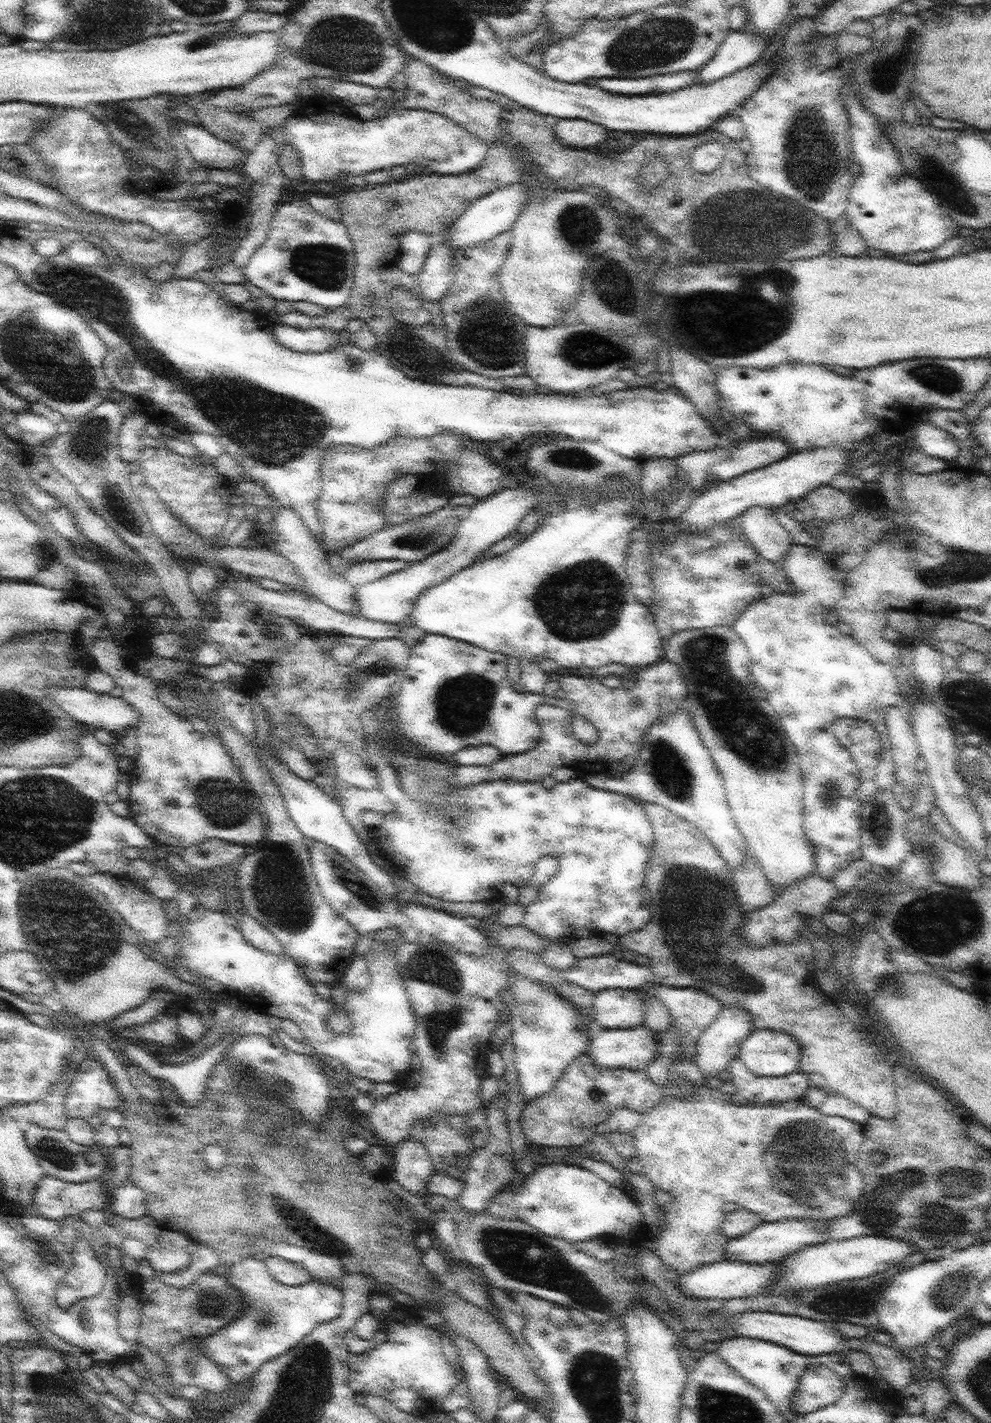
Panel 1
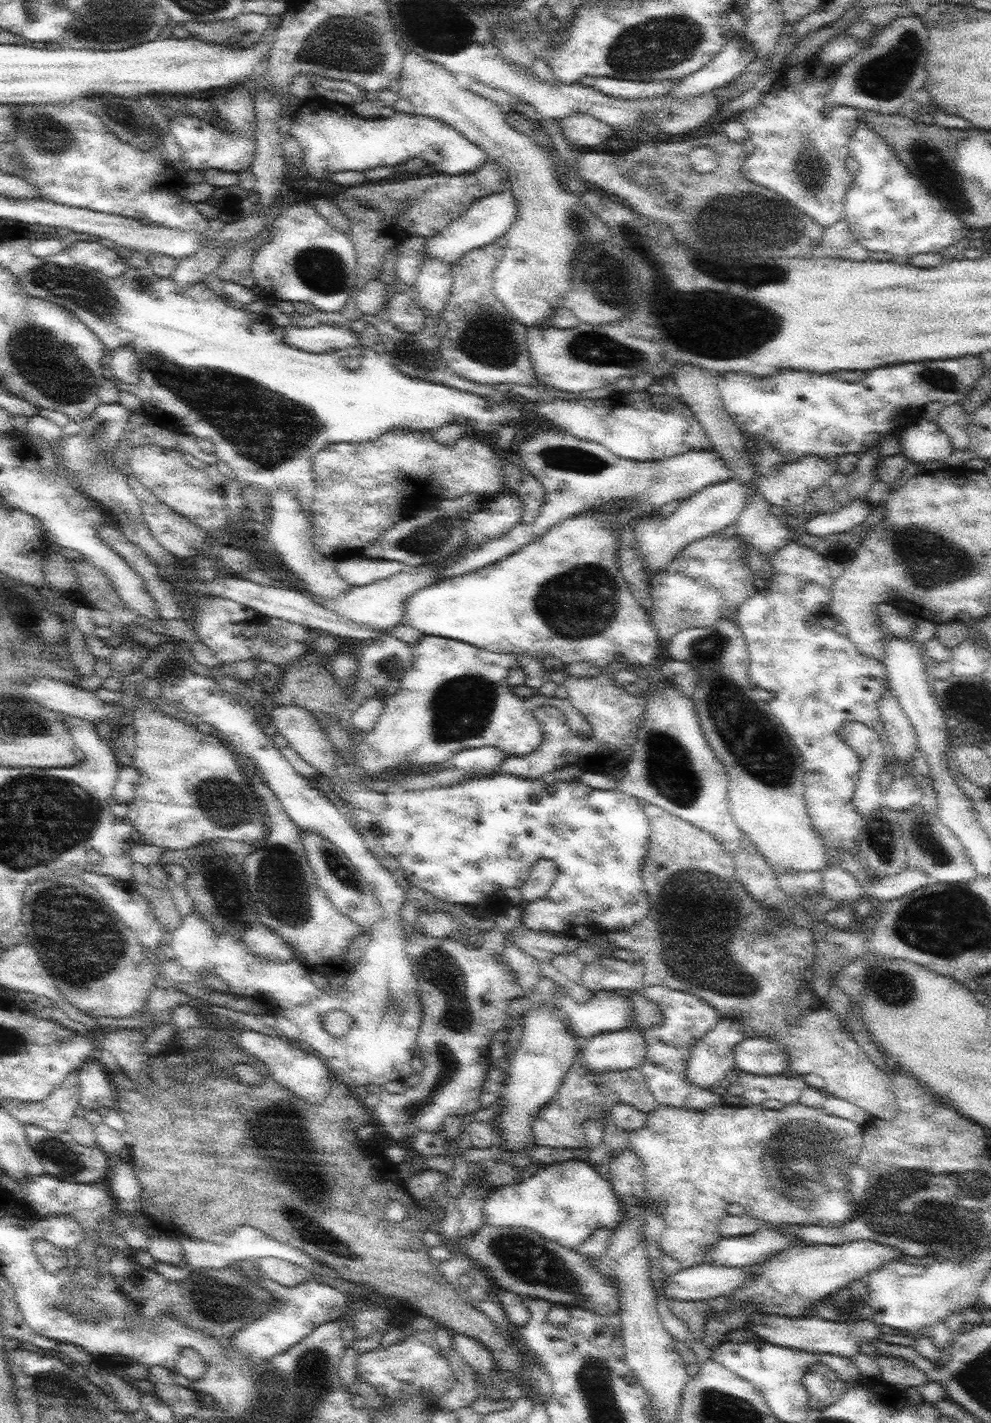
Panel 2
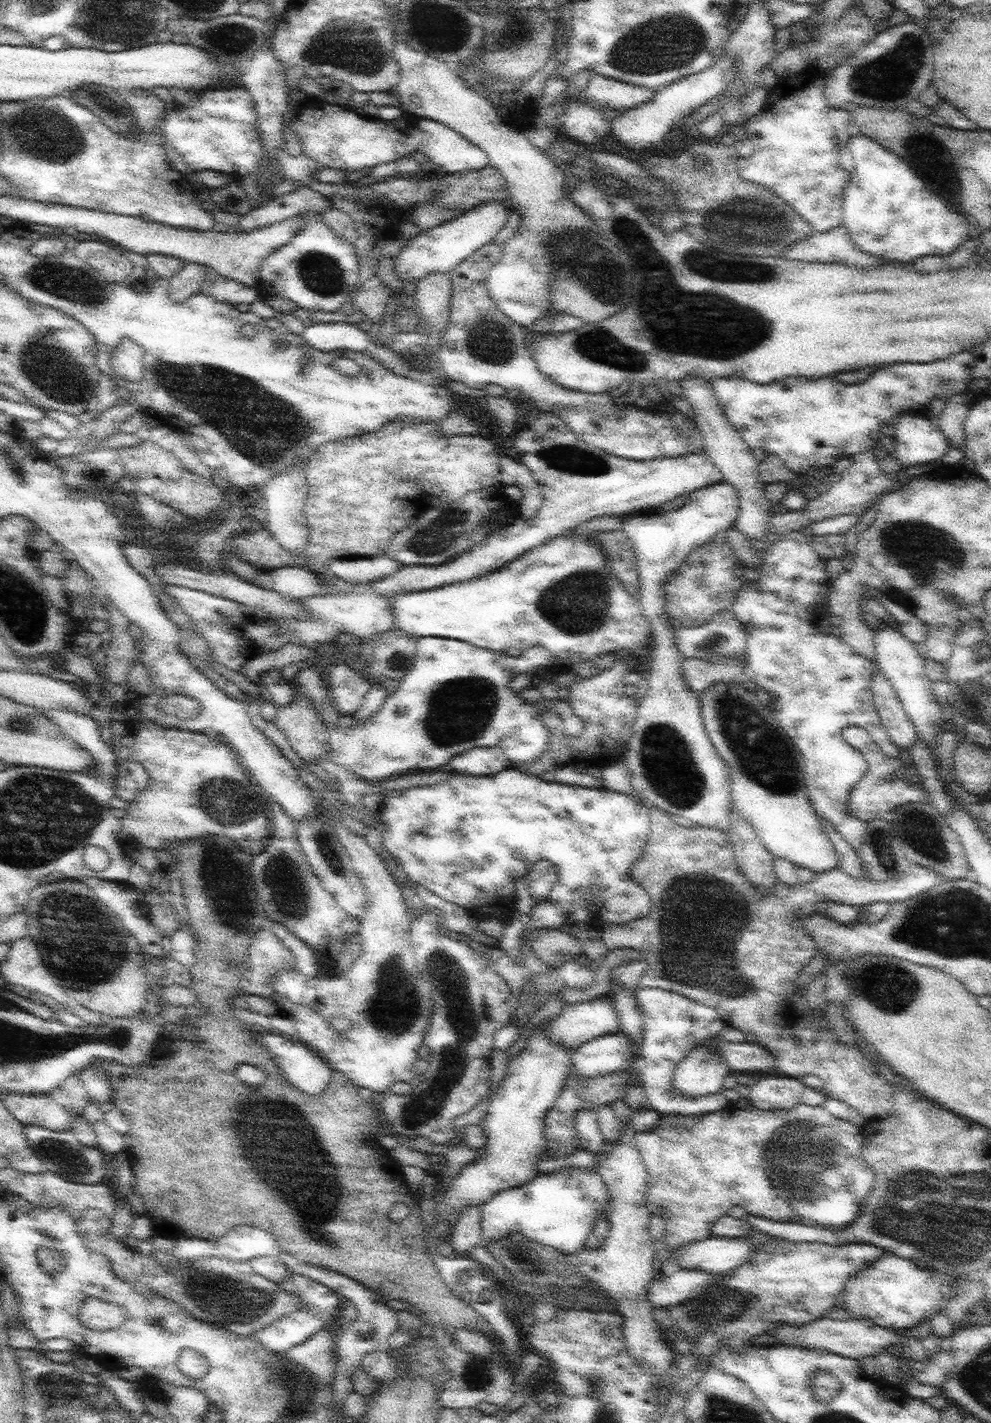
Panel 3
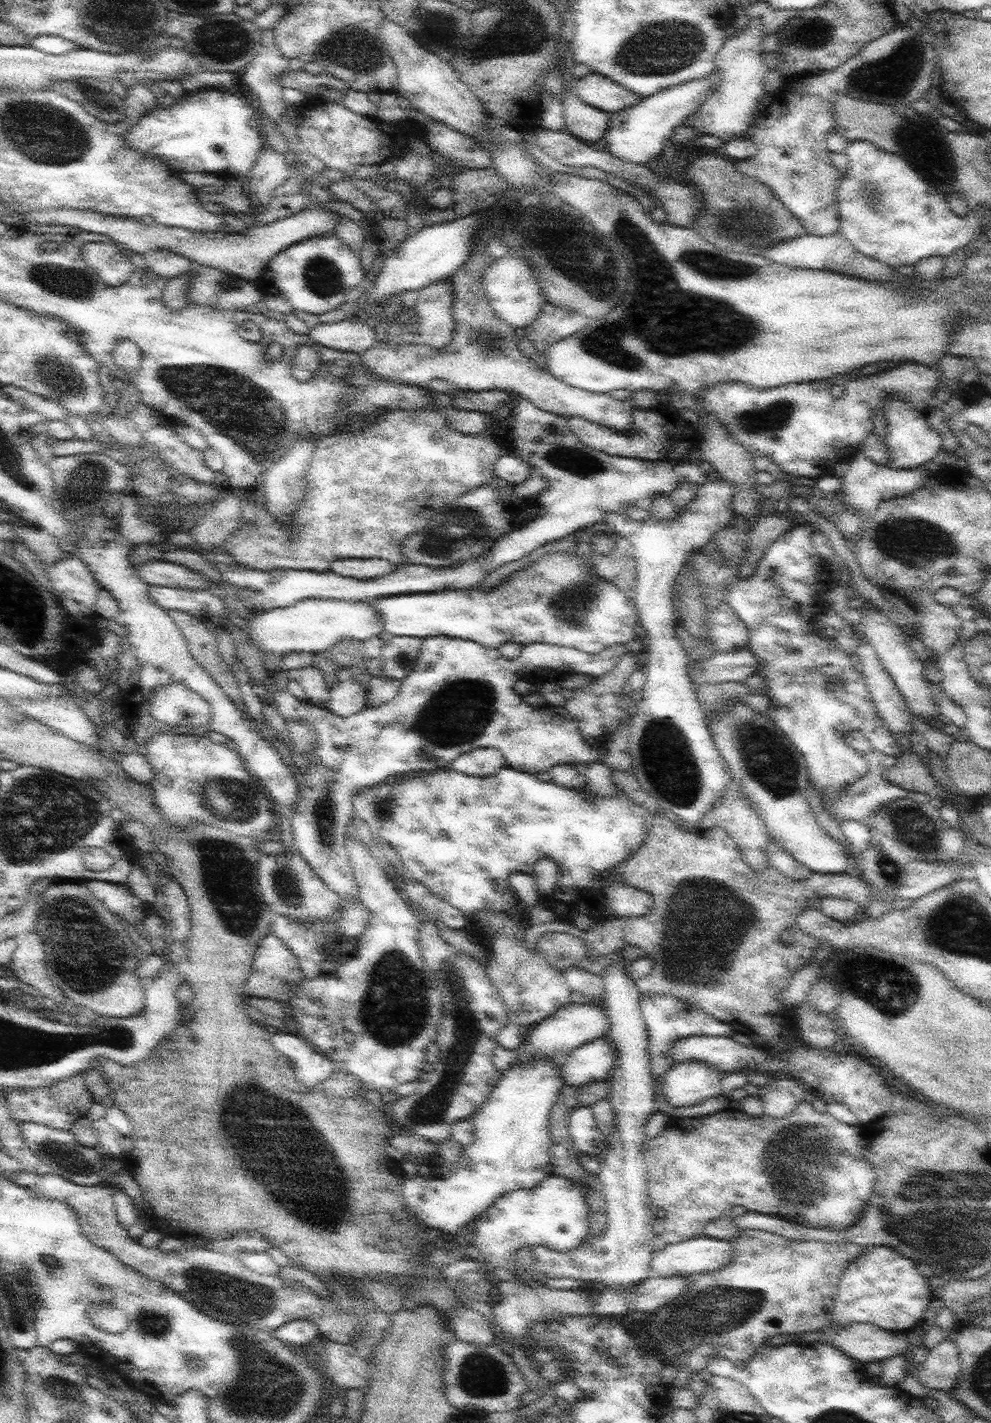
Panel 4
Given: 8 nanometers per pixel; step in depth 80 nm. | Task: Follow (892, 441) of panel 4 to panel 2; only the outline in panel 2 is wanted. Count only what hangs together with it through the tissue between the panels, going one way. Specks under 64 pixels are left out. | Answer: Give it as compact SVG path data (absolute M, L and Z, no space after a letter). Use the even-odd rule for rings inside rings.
M920 420L910 423L909 427L900 435L902 454L912 462L924 464L930 461L946 461L952 456L953 440L947 432L944 432L937 421Z

